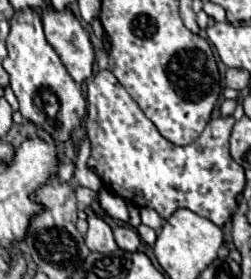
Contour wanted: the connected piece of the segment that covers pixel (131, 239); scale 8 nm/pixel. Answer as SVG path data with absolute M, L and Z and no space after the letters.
M116 227L114 229L114 239L118 241L120 249L130 251L130 253L134 253L140 245L140 237L138 237L136 229L130 229L130 227Z

